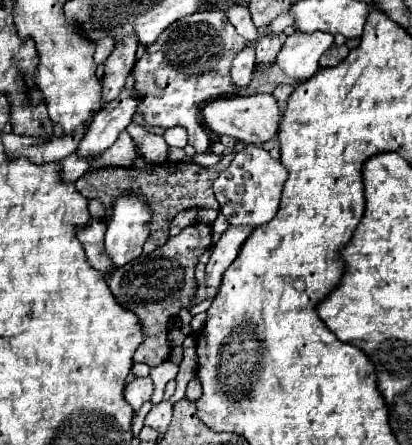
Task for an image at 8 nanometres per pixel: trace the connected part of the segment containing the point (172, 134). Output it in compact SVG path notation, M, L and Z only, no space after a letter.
M184 127L167 128L162 133L162 137L169 146L184 147L184 145L188 144L188 134L187 131L184 131Z

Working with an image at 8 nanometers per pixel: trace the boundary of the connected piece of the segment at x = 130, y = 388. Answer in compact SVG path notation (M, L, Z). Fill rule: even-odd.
M150 377L134 379L132 383L128 383L128 385L126 385L124 399L132 405L132 409L134 409L134 411L138 411L146 401L150 401L152 391L154 391L154 385L152 385L152 379L150 379Z

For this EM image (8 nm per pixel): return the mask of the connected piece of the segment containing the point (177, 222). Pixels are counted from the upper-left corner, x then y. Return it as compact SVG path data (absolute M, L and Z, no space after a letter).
M190 209L190 211L182 211L182 213L178 213L178 215L174 217L174 223L170 223L170 231L168 231L170 237L172 237L172 235L178 235L184 227L192 225L194 219L196 219L196 209Z

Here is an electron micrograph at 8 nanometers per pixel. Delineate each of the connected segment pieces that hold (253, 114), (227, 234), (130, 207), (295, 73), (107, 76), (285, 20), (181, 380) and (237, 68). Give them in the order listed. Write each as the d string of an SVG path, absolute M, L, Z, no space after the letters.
M236 95L236 97L214 99L204 107L202 115L210 131L214 131L216 135L230 135L242 143L254 143L254 145L262 145L274 139L282 119L280 107L274 95L248 95L248 97Z
M230 225L218 239L218 243L212 247L212 255L206 265L206 285L208 287L218 287L222 281L222 273L232 265L236 259L242 243L246 237L252 233L250 227L234 227Z
M126 193L114 203L114 215L108 221L104 249L108 259L120 267L136 259L142 253L142 245L148 237L150 207L142 195Z
M296 31L286 39L278 53L276 65L292 79L306 81L318 71L318 59L330 45L334 35L330 33L300 33Z
M130 35L122 43L116 43L114 51L106 59L104 79L102 79L104 101L106 103L116 99L120 95L120 91L124 89L126 77L130 75L130 71L132 71L132 67L136 63L136 47L138 47L138 41L134 39L134 35Z
M280 15L280 17L276 17L270 25L258 29L258 39L260 39L262 35L268 35L268 33L282 33L288 25L292 25L292 17L290 17L290 15Z
M188 335L186 341L184 341L184 345L182 345L182 349L184 349L184 359L182 359L182 363L180 363L180 371L178 371L178 377L176 377L178 387L176 387L174 395L170 397L170 403L178 403L178 401L184 397L184 391L186 391L188 381L196 375L198 363L196 363L196 341L194 341L194 339L196 339L194 335Z
M248 45L244 47L236 59L232 61L232 81L236 87L246 87L252 79L252 73L254 73L254 47Z

